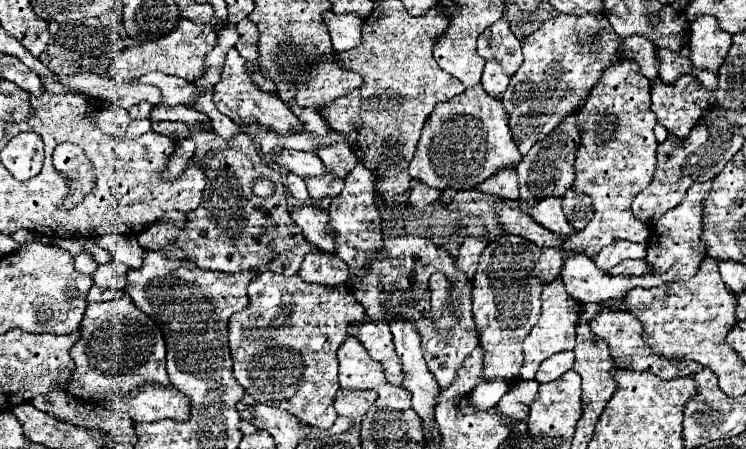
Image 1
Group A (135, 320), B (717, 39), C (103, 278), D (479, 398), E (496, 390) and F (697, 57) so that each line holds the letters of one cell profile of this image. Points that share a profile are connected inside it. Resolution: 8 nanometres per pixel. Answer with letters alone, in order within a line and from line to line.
A
B F
C
D E

